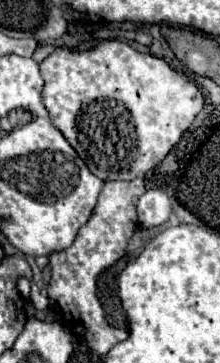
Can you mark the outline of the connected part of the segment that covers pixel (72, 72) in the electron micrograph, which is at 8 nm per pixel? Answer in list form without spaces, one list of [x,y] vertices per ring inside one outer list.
[[[104,40],[96,48],[84,52],[64,46],[56,48],[40,64],[40,72],[46,82],[42,98],[52,124],[66,136],[90,172],[104,182],[134,180],[158,166],[204,106],[202,92],[182,72],[172,70],[162,58],[142,54],[120,40]]]

